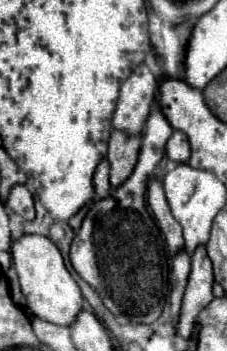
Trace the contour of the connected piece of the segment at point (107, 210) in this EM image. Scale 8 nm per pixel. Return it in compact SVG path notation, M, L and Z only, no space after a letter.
M156 108L150 112L142 132L142 148L132 176L112 190L108 198L100 198L88 206L80 232L70 248L72 268L84 278L102 298L104 306L114 316L126 316L134 324L156 322L168 298L170 260L166 242L146 208L146 184L154 166L164 158L166 142L172 136L172 126Z

